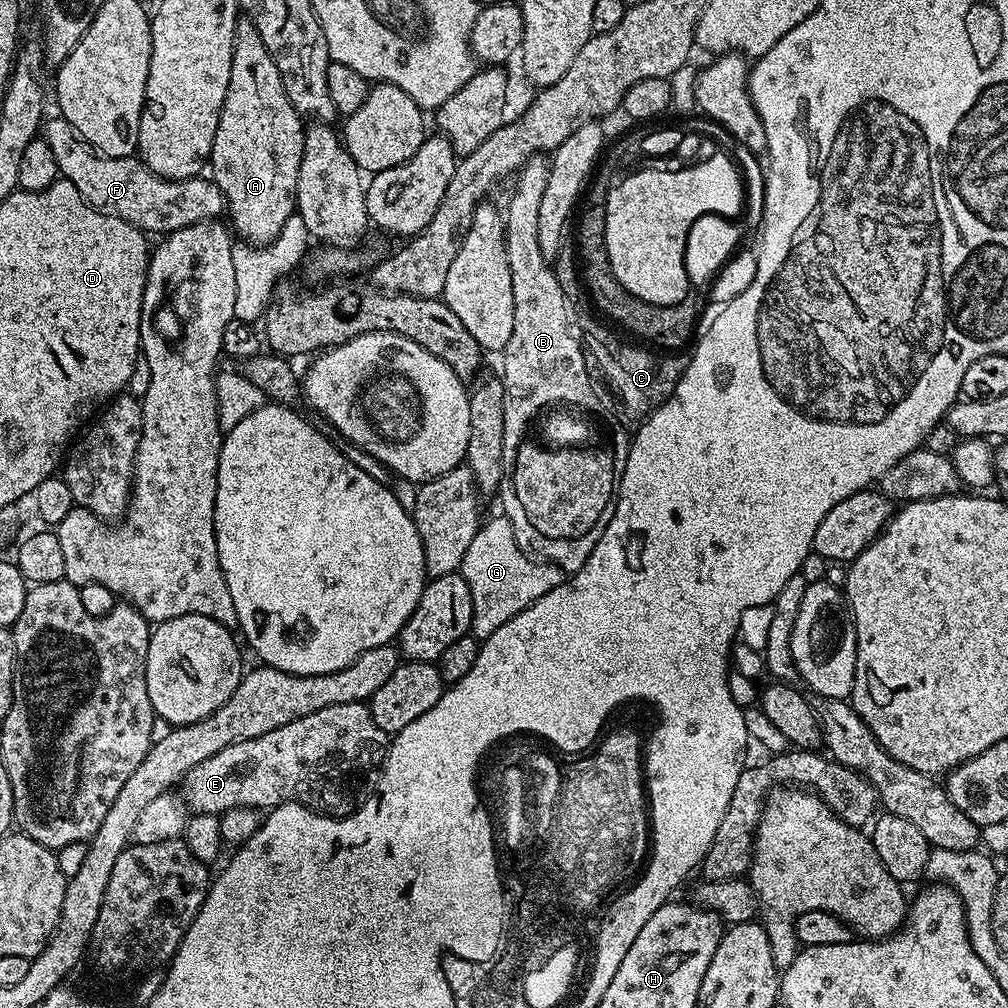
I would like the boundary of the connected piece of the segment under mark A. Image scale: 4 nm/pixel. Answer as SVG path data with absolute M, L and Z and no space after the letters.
M247 18L237 19L236 29L234 30L234 54L230 58L230 86L226 86L226 98L222 102L222 110L218 118L218 130L214 134L210 176L211 179L216 181L216 185L222 190L222 194L228 203L226 216L227 219L232 219L232 224L230 223L231 231L243 243L253 246L267 246L271 244L272 240L276 239L279 232L283 230L286 220L296 212L296 183L298 182L298 170L302 166L302 146L304 145L305 127L305 121L300 113L294 110L290 98L286 98L286 86L282 86L282 74L278 74L278 66L274 66L274 58L270 58L270 50L266 50L266 42L262 42L262 38L251 20Z

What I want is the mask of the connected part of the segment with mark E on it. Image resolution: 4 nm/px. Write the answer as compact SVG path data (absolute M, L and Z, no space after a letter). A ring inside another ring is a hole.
M350 702L346 706L326 706L326 710L318 710L314 714L306 714L306 718L278 726L278 730L270 730L270 734L262 734L246 742L234 742L226 746L226 750L218 750L214 758L198 762L198 766L194 766L194 770L190 770L186 777L186 803L193 813L223 814L238 806L271 810L280 804L289 803L293 794L301 791L304 786L300 784L306 783L311 776L318 775L320 768L328 768L331 764L336 768L368 768L375 760L377 763L381 759L389 743L389 733L378 730L367 703Z

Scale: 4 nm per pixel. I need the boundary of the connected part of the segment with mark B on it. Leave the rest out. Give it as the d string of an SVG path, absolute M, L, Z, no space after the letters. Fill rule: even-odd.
M543 155L531 156L520 171L515 173L516 185L508 200L508 209L502 215L506 235L505 248L508 251L509 266L514 294L514 327L508 344L502 351L503 382L502 412L505 428L502 437L502 472L515 469L508 464L514 458L514 446L525 439L528 418L545 408L567 404L576 408L582 406L598 412L607 425L617 423L616 403L612 394L597 382L592 373L581 339L574 336L570 324L567 296L558 285L550 261L542 254L538 241L538 210L542 193L546 191L549 161Z

